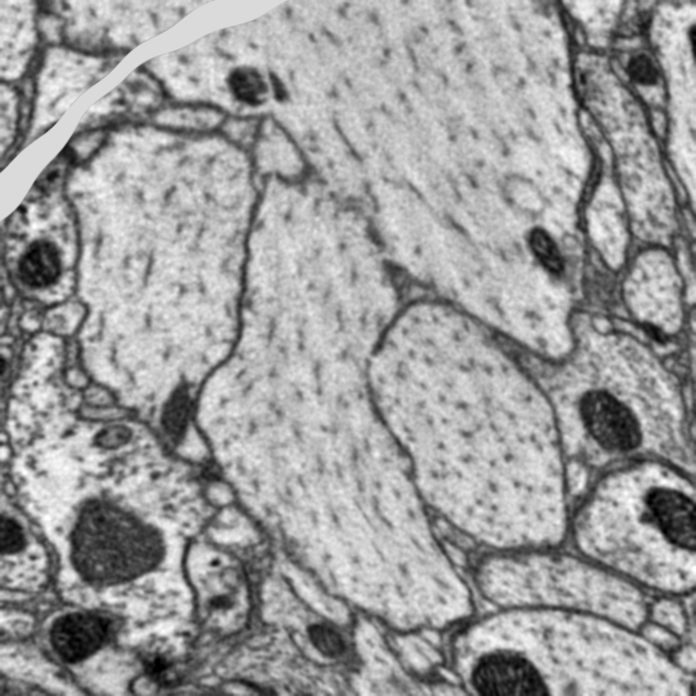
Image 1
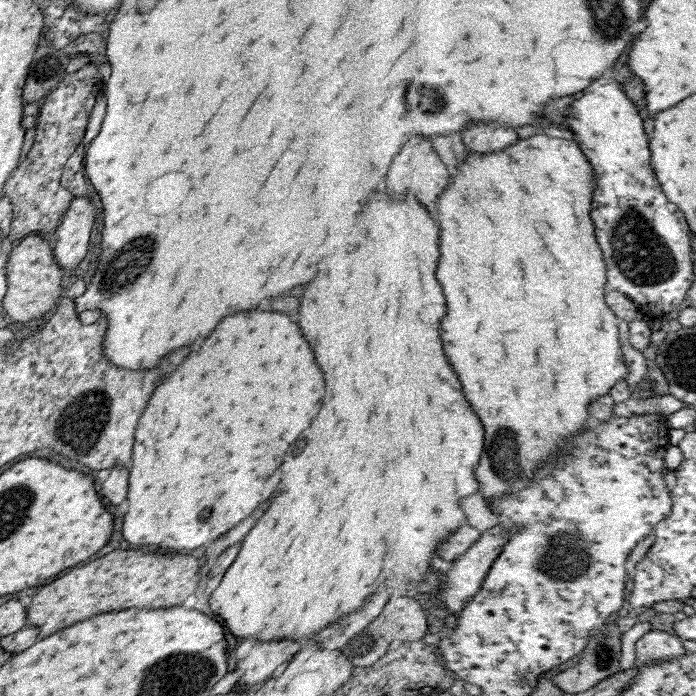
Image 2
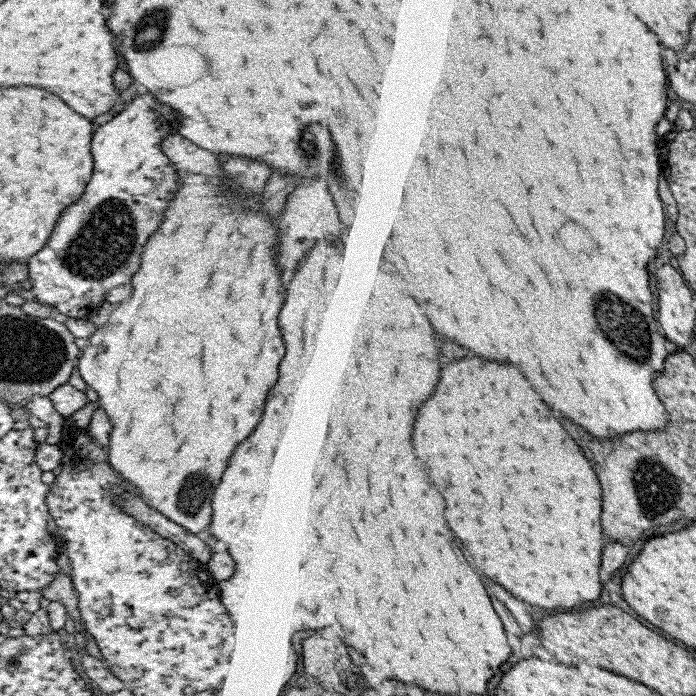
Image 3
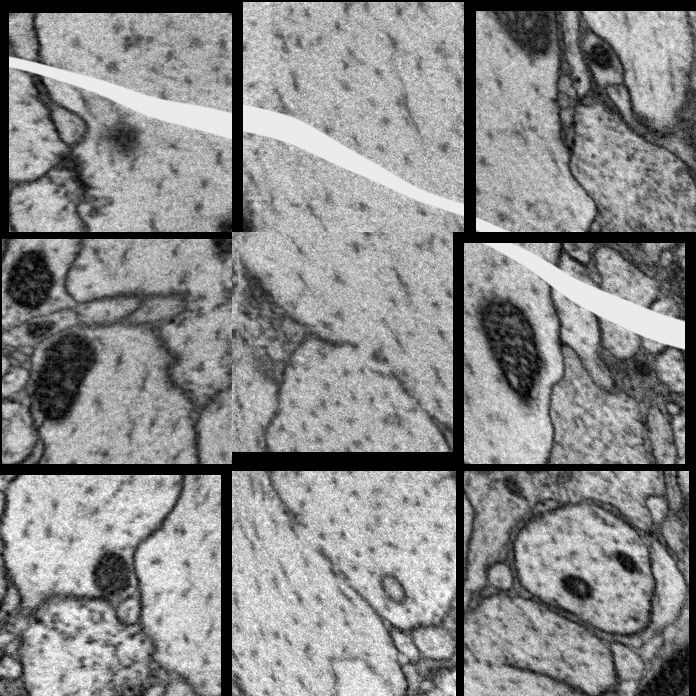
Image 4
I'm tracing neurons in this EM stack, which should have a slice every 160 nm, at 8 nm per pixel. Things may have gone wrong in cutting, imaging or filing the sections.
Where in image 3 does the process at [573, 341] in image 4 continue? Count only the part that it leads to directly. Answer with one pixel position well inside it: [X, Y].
[679, 320]

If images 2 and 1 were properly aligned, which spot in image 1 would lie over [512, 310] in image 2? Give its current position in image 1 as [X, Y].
[174, 315]

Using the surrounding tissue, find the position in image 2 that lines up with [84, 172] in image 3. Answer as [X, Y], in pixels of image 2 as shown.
[656, 174]

